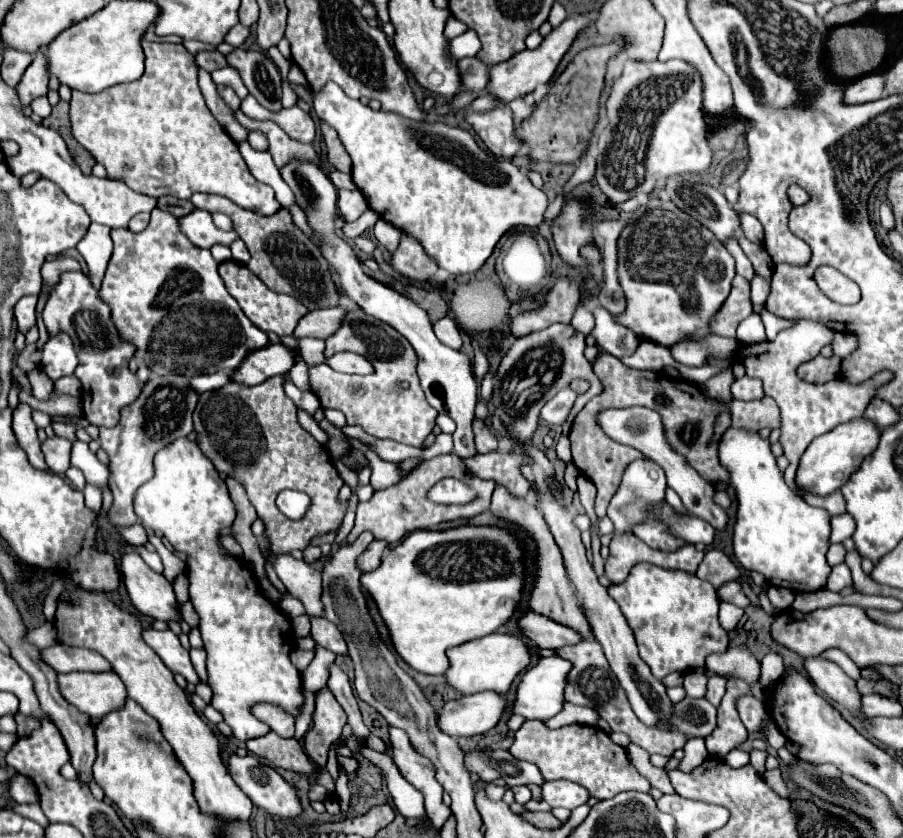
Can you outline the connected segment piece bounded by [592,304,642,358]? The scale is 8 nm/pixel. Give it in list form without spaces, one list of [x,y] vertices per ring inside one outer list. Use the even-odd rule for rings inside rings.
[[[598,304],[592,306],[592,314],[594,314],[594,320],[596,320],[592,334],[596,336],[596,342],[602,350],[606,350],[608,354],[612,354],[616,358],[632,356],[636,352],[636,348],[642,342],[640,336],[636,336],[632,330],[618,324],[614,320],[614,316]]]

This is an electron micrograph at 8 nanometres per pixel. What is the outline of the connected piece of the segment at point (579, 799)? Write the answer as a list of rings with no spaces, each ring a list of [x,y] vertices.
[[[554,780],[546,782],[542,786],[542,798],[552,806],[562,806],[568,810],[574,810],[590,800],[590,794],[584,790],[584,786],[570,782],[570,780]]]

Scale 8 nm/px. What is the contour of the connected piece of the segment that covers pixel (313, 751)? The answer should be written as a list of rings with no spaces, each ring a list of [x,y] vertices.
[[[324,686],[316,692],[316,710],[312,718],[312,728],[304,736],[304,750],[320,768],[316,778],[318,784],[328,788],[330,792],[334,792],[334,780],[324,766],[328,760],[328,750],[340,738],[344,724],[346,712],[340,708],[332,692]]]

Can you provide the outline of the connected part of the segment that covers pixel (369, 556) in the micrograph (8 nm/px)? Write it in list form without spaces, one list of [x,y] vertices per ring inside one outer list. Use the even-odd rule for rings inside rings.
[[[372,540],[372,544],[368,546],[368,550],[358,558],[358,566],[362,568],[362,564],[364,564],[368,570],[378,568],[380,560],[382,560],[382,554],[384,554],[386,548],[388,548],[386,540]]]

